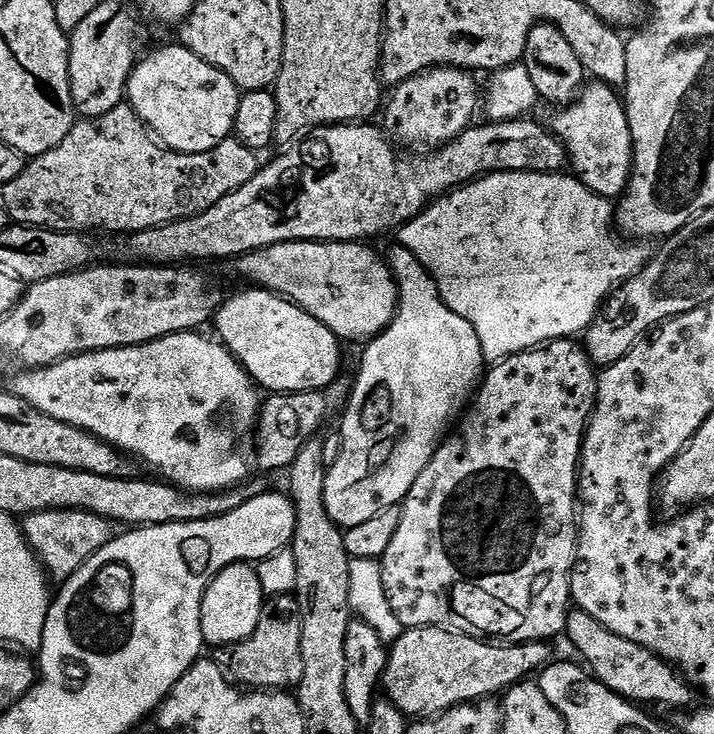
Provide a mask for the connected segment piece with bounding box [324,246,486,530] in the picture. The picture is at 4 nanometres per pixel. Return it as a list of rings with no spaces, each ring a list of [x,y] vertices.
[[[393,246],[386,252],[386,259],[398,285],[396,317],[382,335],[367,341],[365,348],[368,349],[360,360],[360,369],[354,372],[352,392],[342,408],[344,417],[338,429],[338,462],[327,465],[324,501],[330,518],[341,530],[362,526],[362,522],[370,522],[374,514],[382,514],[382,510],[403,505],[414,482],[418,482],[418,474],[426,470],[430,458],[434,458],[450,429],[465,411],[486,368],[474,326],[470,326],[466,318],[458,318],[458,314],[454,314],[454,310],[442,302],[438,286],[426,266],[422,266],[422,262],[418,262],[410,250],[399,246]]]

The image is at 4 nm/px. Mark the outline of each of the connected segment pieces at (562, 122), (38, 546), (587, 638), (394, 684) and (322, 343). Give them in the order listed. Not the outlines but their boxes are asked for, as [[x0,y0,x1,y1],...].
[[550,82,632,202],[23,508,114,581],[566,610,694,710],[382,626,553,718],[214,286,342,393]]

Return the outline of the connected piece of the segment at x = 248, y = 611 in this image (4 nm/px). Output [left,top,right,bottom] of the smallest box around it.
[200,563,266,650]

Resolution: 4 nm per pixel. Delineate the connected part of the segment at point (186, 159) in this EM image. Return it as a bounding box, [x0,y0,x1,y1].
[2,102,262,234]

